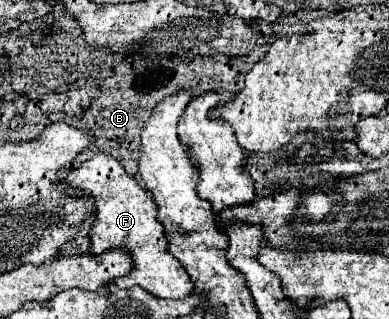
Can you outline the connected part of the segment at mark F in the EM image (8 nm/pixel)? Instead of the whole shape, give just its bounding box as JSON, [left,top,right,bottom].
[66,153,194,299]

